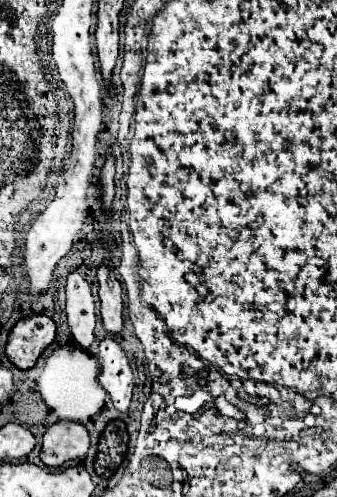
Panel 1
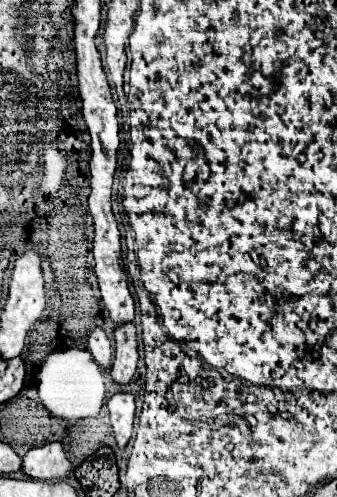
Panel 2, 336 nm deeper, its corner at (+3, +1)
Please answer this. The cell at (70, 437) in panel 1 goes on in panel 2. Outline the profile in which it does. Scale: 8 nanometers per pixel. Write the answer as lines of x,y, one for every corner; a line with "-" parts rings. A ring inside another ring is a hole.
48,443
30,449
22,457
22,471
32,479
54,481
66,477
72,471
72,465
62,449
62,443

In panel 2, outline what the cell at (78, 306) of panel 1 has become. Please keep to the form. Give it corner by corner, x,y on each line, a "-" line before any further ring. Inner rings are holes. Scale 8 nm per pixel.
100,327
90,331
90,335
88,335
88,351
92,353
92,357
96,359
96,363
100,367
110,367
112,365
112,347
110,347
110,341
108,341
106,333

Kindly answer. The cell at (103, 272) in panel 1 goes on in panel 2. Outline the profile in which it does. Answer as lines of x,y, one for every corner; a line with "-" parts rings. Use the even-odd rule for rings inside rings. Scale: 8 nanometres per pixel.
126,323
124,327
116,327
116,359
112,365
112,379
120,385
132,381
138,365
138,339
134,323

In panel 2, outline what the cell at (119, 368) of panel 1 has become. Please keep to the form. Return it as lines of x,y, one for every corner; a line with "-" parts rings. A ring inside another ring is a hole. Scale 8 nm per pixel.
116,393
108,401
110,421
114,429
114,437
120,449
126,447
132,435
132,423
134,423
134,397
130,393

